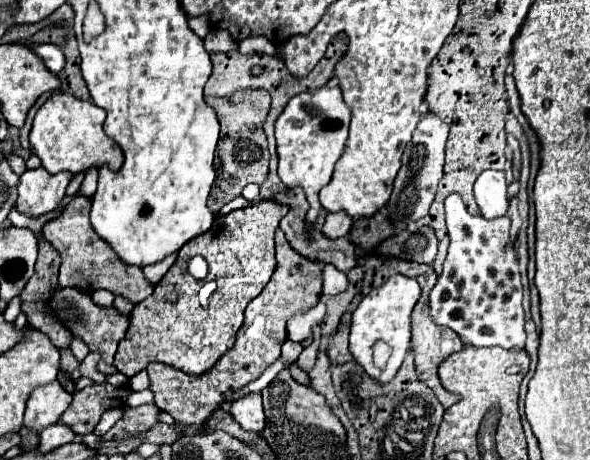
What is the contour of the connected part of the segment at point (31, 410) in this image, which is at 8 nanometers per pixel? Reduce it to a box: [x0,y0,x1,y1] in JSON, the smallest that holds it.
[24,381,72,433]

